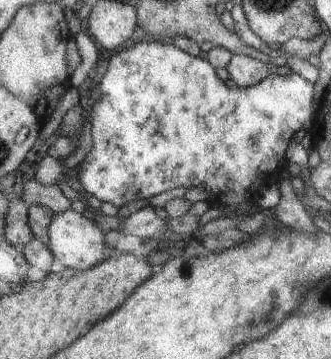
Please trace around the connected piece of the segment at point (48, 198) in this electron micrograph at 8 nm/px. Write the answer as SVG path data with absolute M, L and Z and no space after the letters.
M34 178L25 186L22 200L31 207L32 205L44 205L54 212L61 213L72 208L73 195L67 195L60 184L41 185Z

